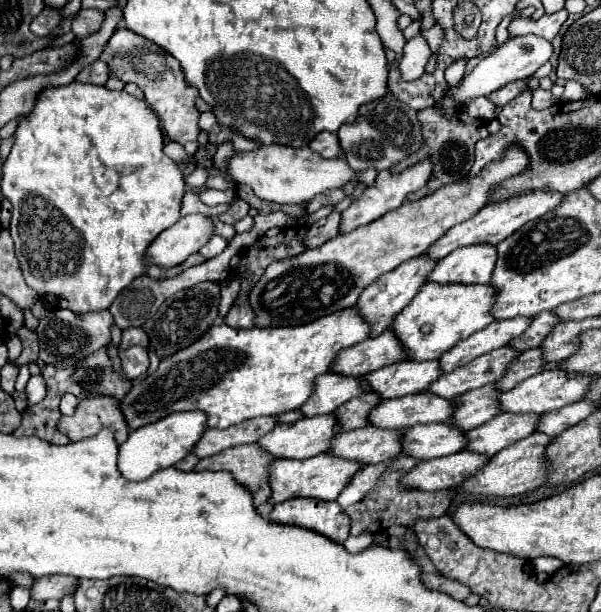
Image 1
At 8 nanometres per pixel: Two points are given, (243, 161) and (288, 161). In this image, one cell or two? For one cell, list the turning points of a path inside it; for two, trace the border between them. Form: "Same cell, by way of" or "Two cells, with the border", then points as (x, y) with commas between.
Same cell, by way of (266, 164)

